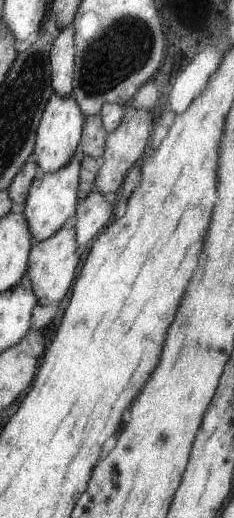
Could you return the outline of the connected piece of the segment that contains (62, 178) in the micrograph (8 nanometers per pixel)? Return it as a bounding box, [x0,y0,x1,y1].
[24,154,80,242]

